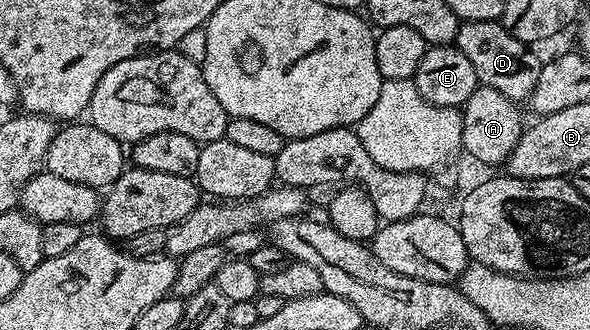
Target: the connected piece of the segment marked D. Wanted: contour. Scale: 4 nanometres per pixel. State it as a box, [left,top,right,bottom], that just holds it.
[454,21,543,104]

